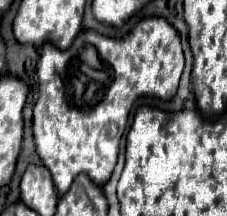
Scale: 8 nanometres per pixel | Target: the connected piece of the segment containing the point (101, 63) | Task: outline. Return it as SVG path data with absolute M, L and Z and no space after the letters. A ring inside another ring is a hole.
M162 17L142 19L124 39L110 39L98 35L96 31L82 31L66 51L56 49L52 43L44 43L36 69L40 97L34 105L34 145L44 167L52 173L54 185L60 195L70 189L74 177L80 173L86 173L100 187L110 179L132 103L144 95L156 95L158 99L170 101L178 91L182 69L184 53L180 35Z

